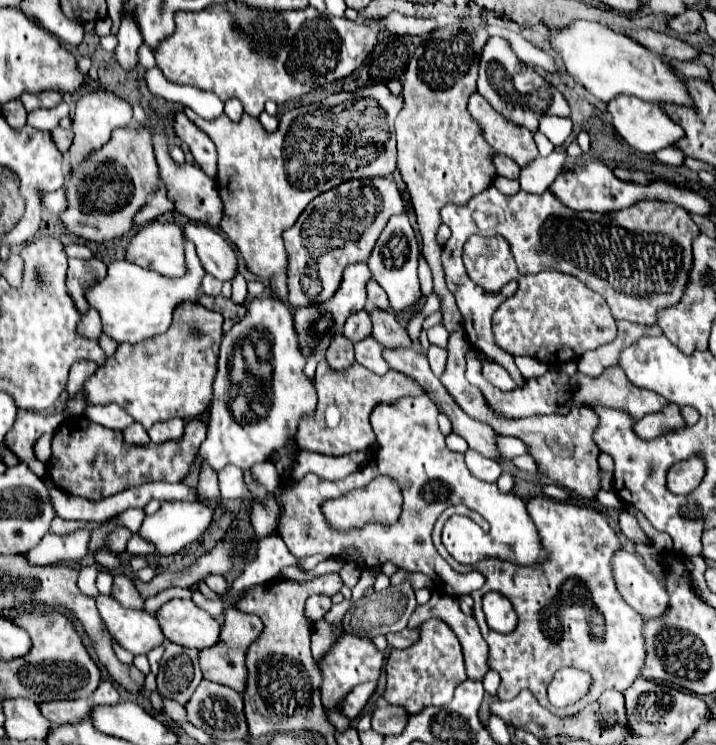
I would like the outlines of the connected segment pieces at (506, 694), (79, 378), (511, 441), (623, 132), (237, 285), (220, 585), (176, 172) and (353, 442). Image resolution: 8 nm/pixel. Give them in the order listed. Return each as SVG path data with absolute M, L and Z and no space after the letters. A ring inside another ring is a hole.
M535 497L535 499L529 499L527 503L529 503L529 515L531 515L533 523L537 525L543 545L549 551L549 561L539 567L519 567L519 565L501 563L501 561L477 563L473 569L483 573L485 585L479 591L471 593L471 597L475 601L473 615L479 623L483 639L487 641L489 651L491 651L489 667L501 675L501 685L497 689L497 697L501 701L509 701L509 699L517 697L523 689L529 689L543 707L547 707L555 715L565 717L565 715L578 713L589 703L597 701L599 695L607 689L625 691L641 675L641 667L643 667L643 659L645 659L643 617L631 605L625 603L625 599L619 595L619 591L615 587L611 559L613 559L615 551L621 549L621 543L601 513L597 513L595 509L585 507L585 505L553 501L553 499L545 499L545 497ZM487 591L499 591L505 597L509 597L509 601L513 603L513 607L519 615L519 625L513 633L503 635L503 633L495 633L493 629L487 627L485 615L481 609L481 597ZM563 667L575 667L575 669L587 671L591 675L591 687L589 687L589 693L579 702L559 709L551 707L551 703L547 699L547 687L549 687L555 671L563 669Z
M79 361L79 363L75 363L75 367L71 369L67 387L65 387L67 399L73 399L73 397L79 393L83 381L85 381L87 377L91 377L95 371L97 371L97 365L93 365L91 361Z
M497 437L497 451L503 459L513 459L515 455L527 455L527 447L517 437Z
M619 95L613 101L609 101L607 103L607 113L611 115L611 123L613 123L615 131L633 149L637 149L641 153L657 153L659 149L665 149L665 147L675 145L685 135L685 131L677 123L673 123L659 105L647 103L647 101L629 97L629 95Z
M237 275L235 279L233 279L233 297L231 297L237 305L243 305L245 303L245 299L247 299L247 281L241 277L241 275Z
M211 575L211 577L207 577L207 579L205 579L205 583L209 585L209 589L211 589L211 591L215 591L215 593L219 593L219 595L221 595L221 593L225 593L225 591L227 591L227 587L229 587L229 585L227 585L227 579L225 579L225 577L221 577L221 575Z
M162 115L159 120L159 125L153 133L153 147L155 147L155 157L157 157L157 163L159 163L161 181L165 183L165 187L169 191L169 197L175 199L175 205L177 205L179 213L187 215L193 221L209 223L209 227L219 227L225 211L223 211L223 201L219 199L219 191L215 187L215 179L207 177L197 165L177 165L171 159L167 139L165 139L165 127L168 127L169 124L167 116Z
M325 359L319 361L313 383L319 397L317 411L313 417L305 417L299 423L297 445L301 449L323 455L347 455L371 447L375 443L375 433L369 423L373 407L379 403L395 403L401 397L425 393L417 383L409 381L405 375L393 369L389 369L385 375L377 375L373 371L367 371L363 365L353 363L345 371L331 371Z

